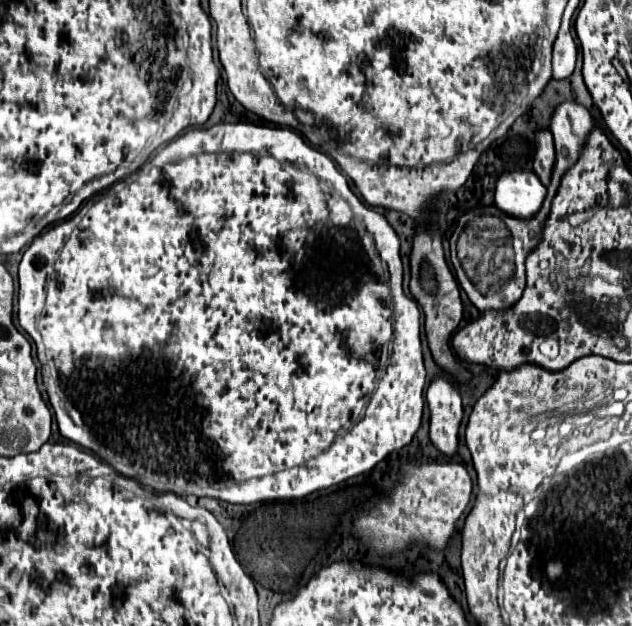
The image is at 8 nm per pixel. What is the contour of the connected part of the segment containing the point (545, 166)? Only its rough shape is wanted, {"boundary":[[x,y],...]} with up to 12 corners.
{"boundary":[[549,131],[537,133],[533,171],[549,187],[555,147]]}

